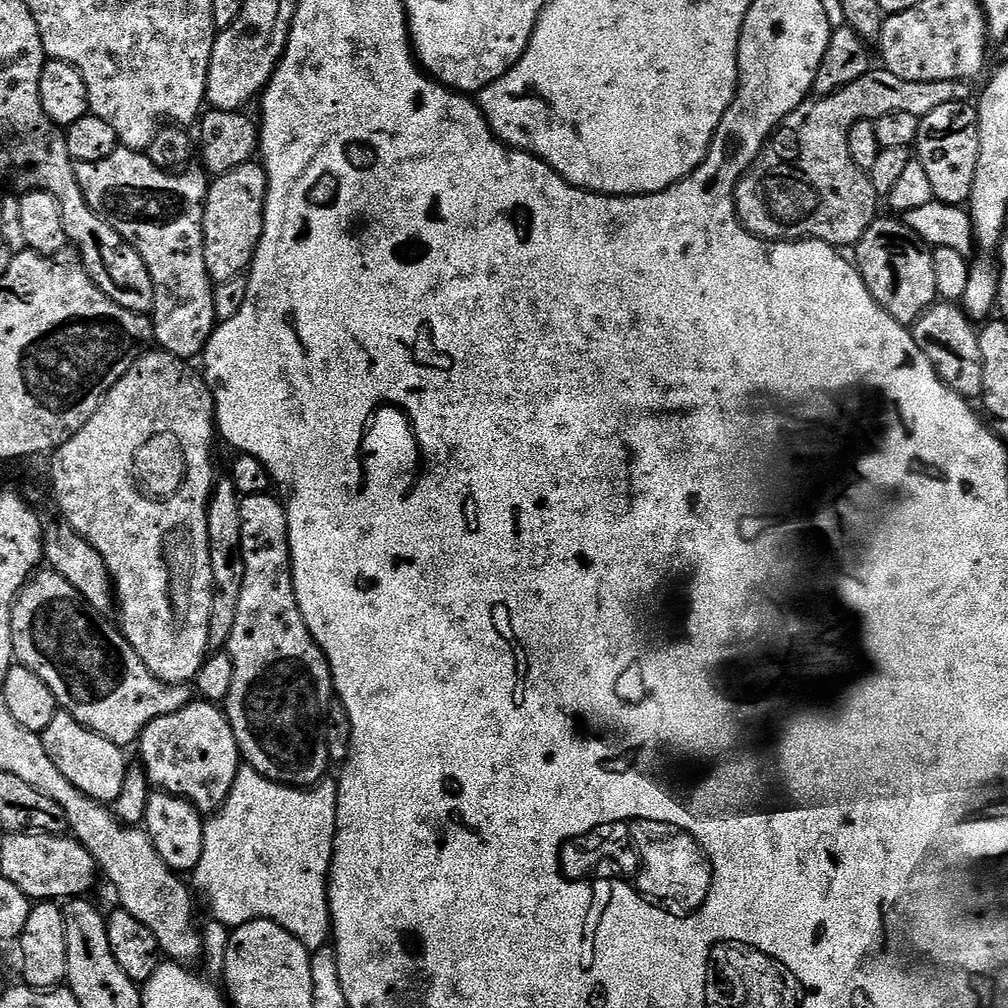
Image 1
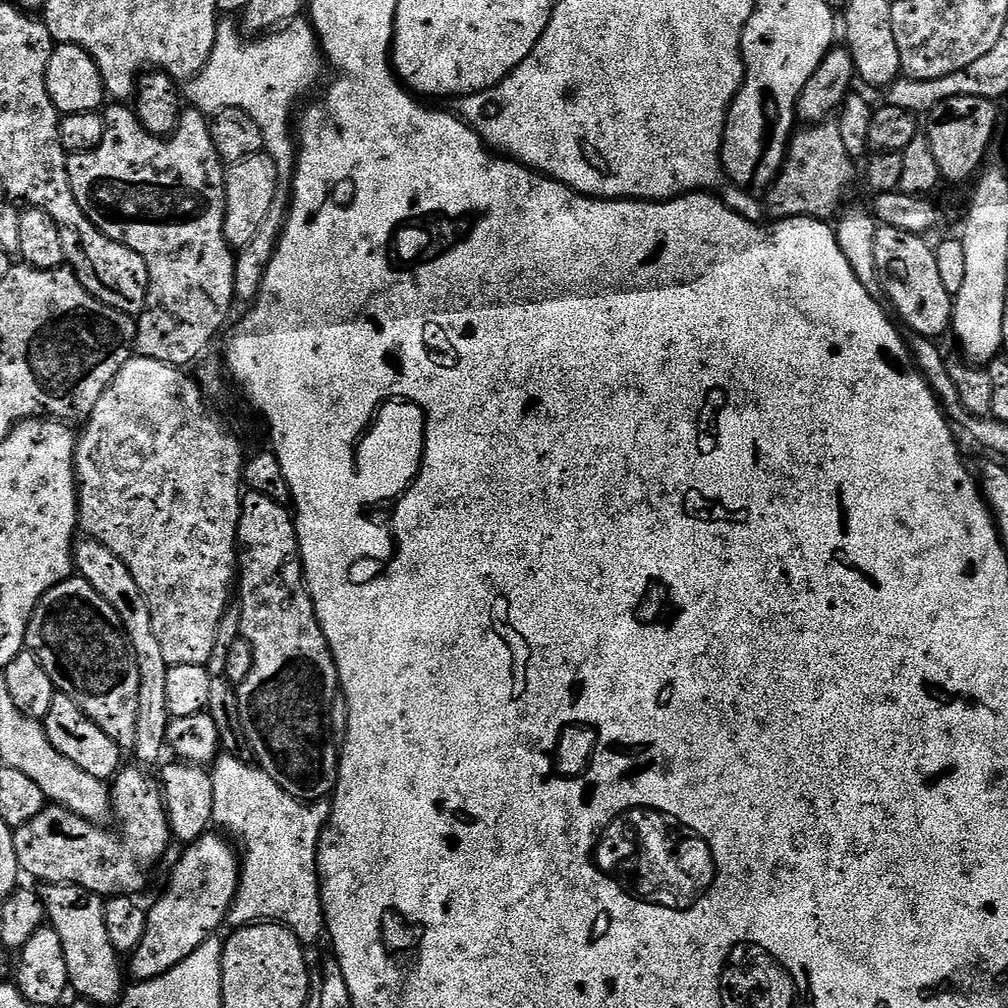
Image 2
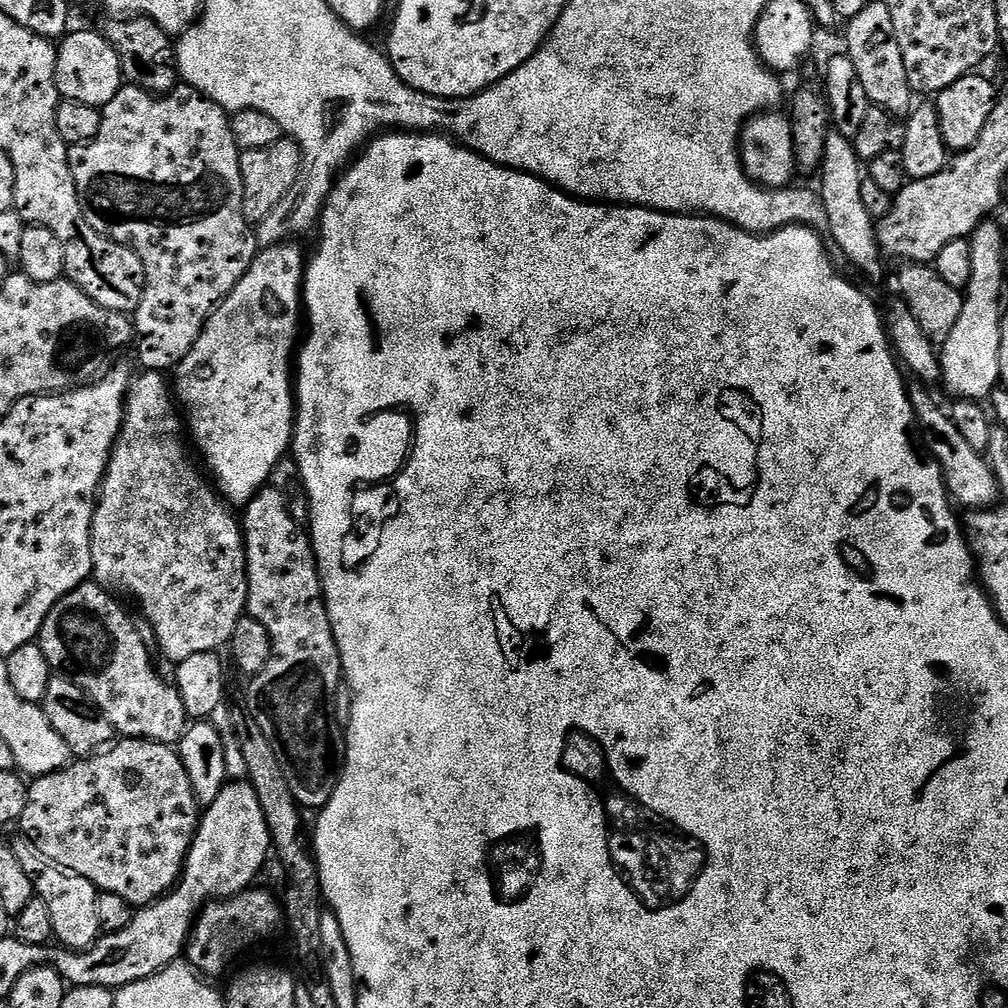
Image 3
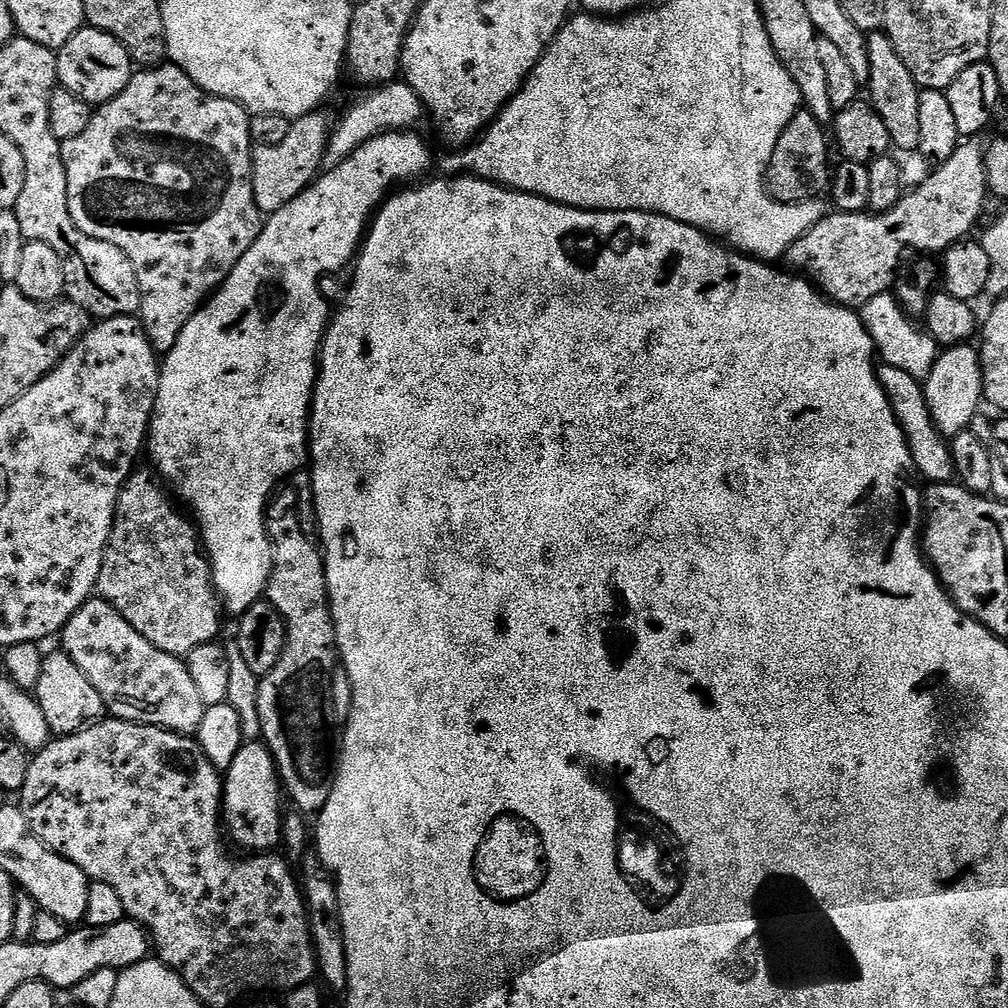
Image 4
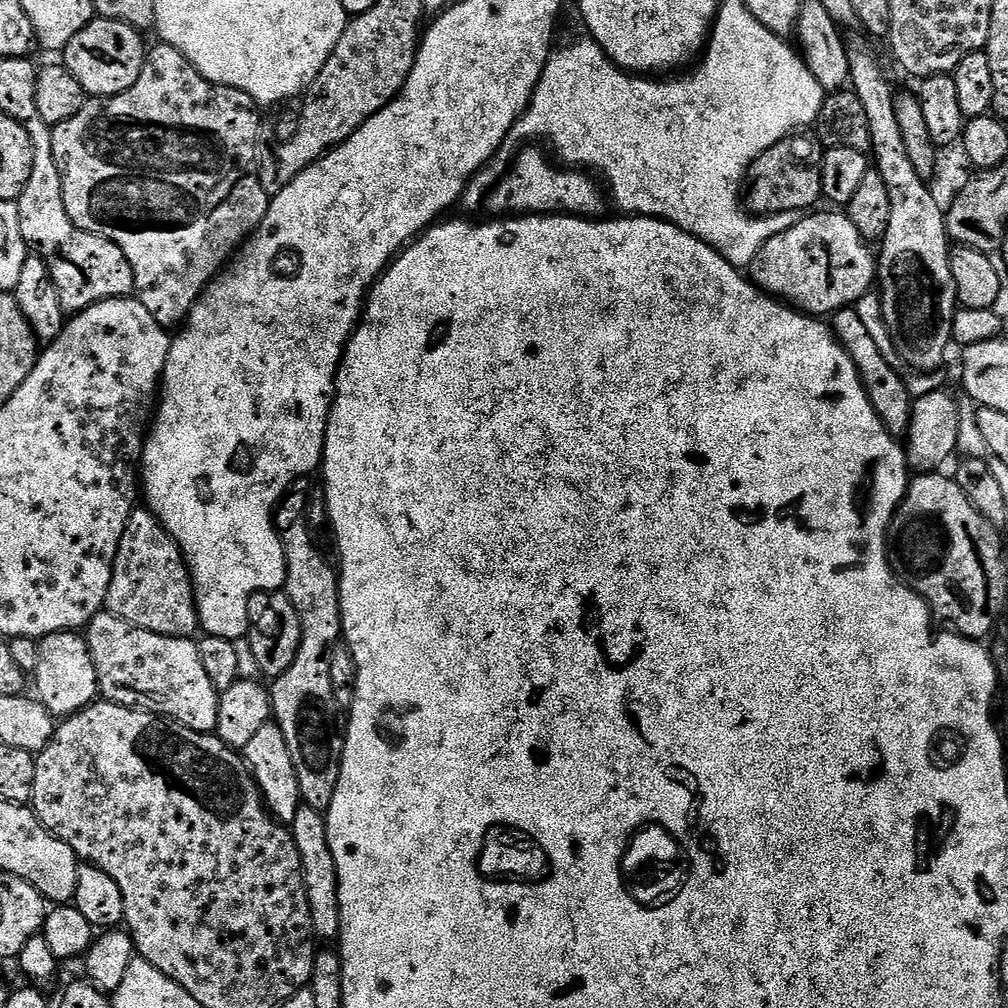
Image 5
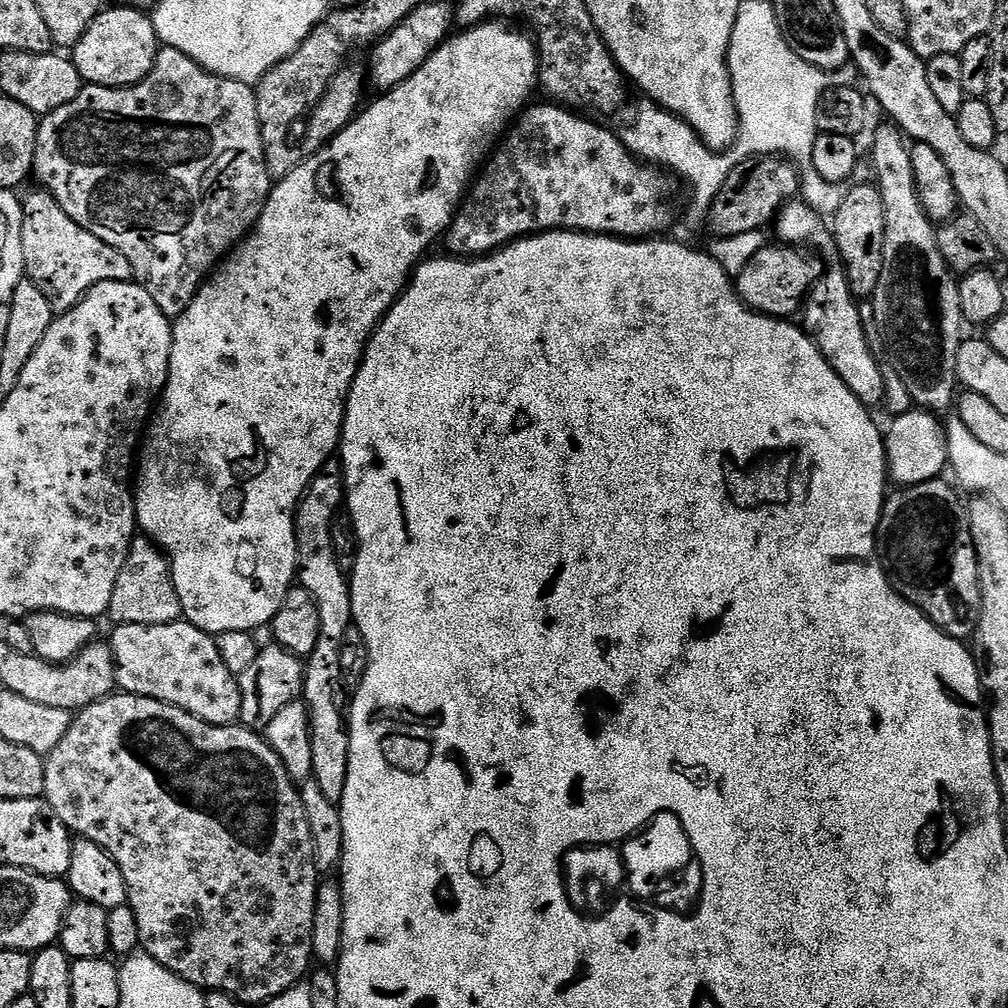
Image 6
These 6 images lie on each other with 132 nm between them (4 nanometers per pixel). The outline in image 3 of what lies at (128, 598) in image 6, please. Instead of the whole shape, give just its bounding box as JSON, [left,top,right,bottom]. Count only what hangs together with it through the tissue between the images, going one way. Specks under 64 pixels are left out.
[92,370,248,662]

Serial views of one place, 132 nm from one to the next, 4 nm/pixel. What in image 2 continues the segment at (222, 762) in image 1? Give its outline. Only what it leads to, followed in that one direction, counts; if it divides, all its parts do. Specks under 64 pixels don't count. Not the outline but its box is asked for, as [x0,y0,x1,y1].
[158,711,221,842]

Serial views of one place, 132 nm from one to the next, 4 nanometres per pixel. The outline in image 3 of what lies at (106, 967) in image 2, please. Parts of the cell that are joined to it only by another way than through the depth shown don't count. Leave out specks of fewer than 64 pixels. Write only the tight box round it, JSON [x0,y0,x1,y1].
[11,838,102,950]

